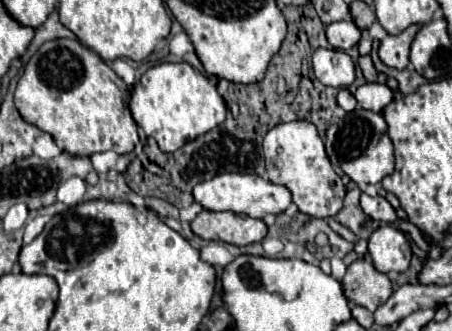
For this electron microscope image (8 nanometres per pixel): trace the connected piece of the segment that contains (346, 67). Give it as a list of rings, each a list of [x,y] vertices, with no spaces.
[[[317,49],[313,53],[313,73],[323,85],[337,89],[349,87],[355,81],[353,59],[335,49]]]

